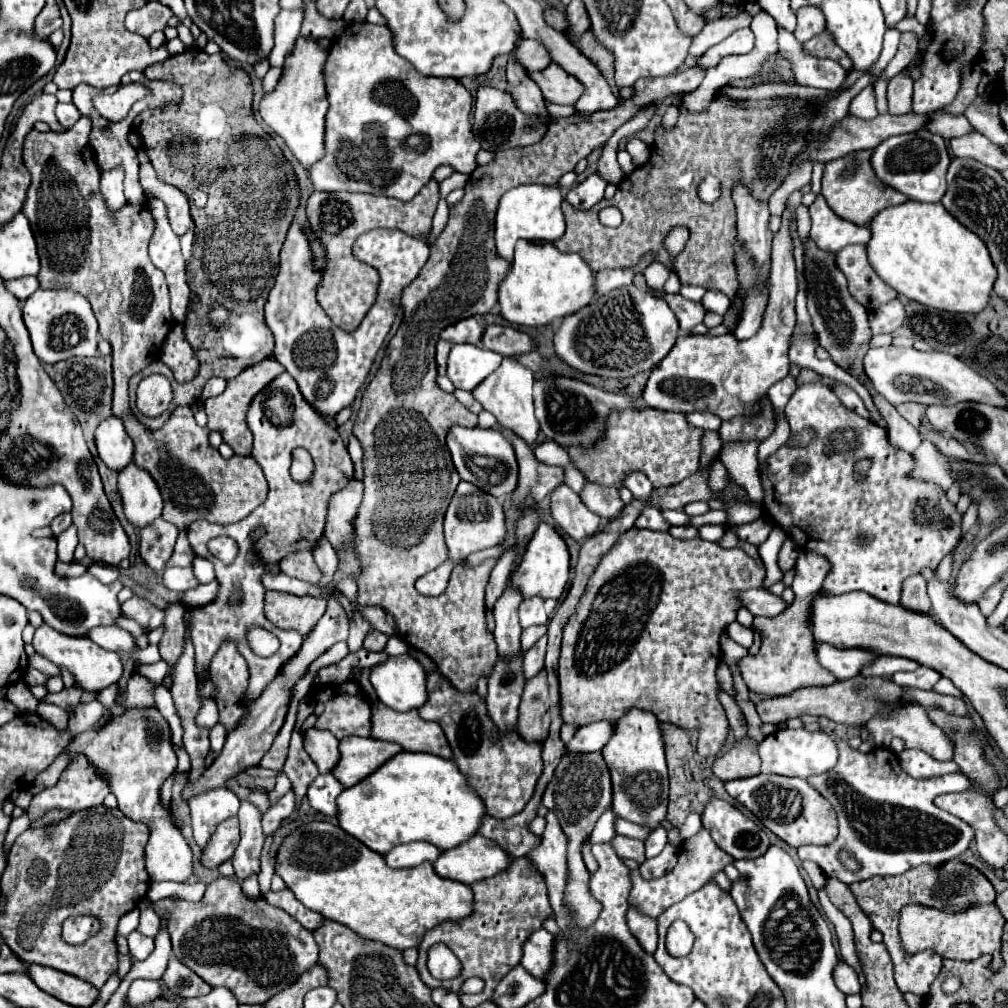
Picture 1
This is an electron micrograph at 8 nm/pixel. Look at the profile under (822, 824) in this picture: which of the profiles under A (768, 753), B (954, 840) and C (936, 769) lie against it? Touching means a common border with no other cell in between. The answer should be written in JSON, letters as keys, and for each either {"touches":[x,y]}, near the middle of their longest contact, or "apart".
{"A":{"touches":[783,775]},"B":{"touches":[833,808]},"C":"apart"}

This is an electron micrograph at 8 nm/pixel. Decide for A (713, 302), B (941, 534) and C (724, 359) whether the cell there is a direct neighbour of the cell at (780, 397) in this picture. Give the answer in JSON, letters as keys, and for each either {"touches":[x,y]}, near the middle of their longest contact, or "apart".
{"A":"apart","B":{"touches":[790,398]},"C":{"touches":[773,384]}}

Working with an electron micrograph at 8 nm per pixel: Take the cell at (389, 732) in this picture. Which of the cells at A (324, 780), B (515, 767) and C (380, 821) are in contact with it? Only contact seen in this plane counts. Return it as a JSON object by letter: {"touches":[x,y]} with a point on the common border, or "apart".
{"A":"apart","B":{"touches":[442,729]},"C":{"touches":[428,753]}}

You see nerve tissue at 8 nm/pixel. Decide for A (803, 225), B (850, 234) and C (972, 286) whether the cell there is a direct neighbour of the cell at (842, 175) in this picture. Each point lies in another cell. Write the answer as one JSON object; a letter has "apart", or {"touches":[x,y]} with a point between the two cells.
{"A":"apart","B":{"touches":[838,214]},"C":{"touches":[884,209]}}

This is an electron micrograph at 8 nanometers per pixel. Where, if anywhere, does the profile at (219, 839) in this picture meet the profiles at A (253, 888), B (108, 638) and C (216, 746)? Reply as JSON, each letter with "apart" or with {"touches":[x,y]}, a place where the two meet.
{"A":"apart","B":"apart","C":"apart"}

